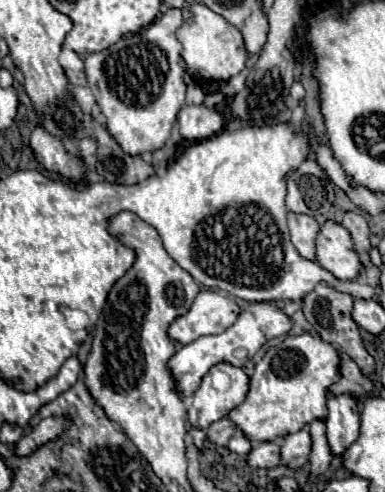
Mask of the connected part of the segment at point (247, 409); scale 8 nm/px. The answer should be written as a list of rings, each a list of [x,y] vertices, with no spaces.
[[[306,331],[302,335],[292,335],[278,347],[270,347],[262,361],[256,363],[246,399],[238,405],[238,409],[232,409],[228,417],[254,445],[274,441],[276,437],[300,431],[316,419],[324,419],[330,385],[338,381],[340,349],[316,333]]]

